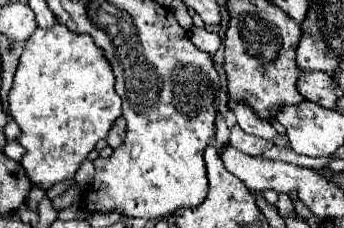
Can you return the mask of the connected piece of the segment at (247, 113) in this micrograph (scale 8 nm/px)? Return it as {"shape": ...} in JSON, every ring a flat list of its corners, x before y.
{"shape":[[232,102,230,108,232,108,232,112,236,114,238,124,240,124,240,128,242,128,244,132,254,134,254,136,260,136,260,138,266,138,266,140,272,140,272,142,274,142,276,138,280,138,280,134,274,130,274,126,272,126,268,120,258,118,258,116,252,112,252,108,248,108,246,104]]}

